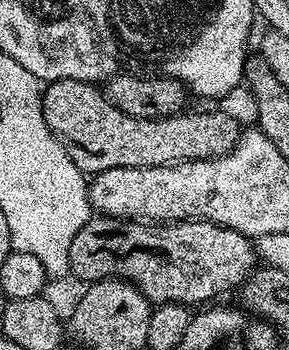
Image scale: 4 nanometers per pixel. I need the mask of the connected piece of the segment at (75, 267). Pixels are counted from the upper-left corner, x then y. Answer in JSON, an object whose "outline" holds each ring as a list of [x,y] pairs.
{"outline":[[[103,214],[93,215],[91,220],[86,222],[86,226],[82,226],[82,230],[78,230],[78,234],[74,234],[74,242],[70,242],[70,260],[68,266],[71,275],[77,276],[83,282],[95,282],[97,280],[131,280],[132,284],[141,292],[148,303],[155,306],[158,304],[183,304],[185,306],[193,306],[192,304],[203,305],[205,302],[212,302],[215,296],[220,296],[223,292],[239,289],[240,285],[252,275],[257,267],[258,257],[253,241],[242,235],[238,230],[233,228],[223,228],[220,224],[215,224],[209,220],[178,220],[175,222],[137,222],[135,220],[118,220],[115,216],[105,216]]]}

